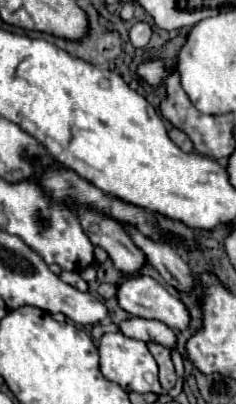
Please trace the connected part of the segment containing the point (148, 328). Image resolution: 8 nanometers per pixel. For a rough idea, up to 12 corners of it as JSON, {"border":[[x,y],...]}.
{"border":[[130,317],[122,335],[176,347],[174,331],[154,319]]}

